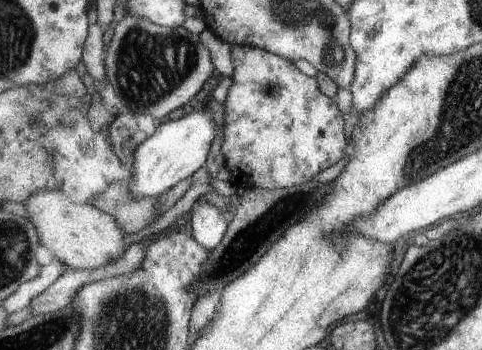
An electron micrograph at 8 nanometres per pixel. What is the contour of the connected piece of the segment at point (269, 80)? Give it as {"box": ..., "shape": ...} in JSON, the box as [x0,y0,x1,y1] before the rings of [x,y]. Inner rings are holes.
{"box":[221,44,346,190],"shape":[[[236,44],[230,46],[229,52],[231,55],[233,70],[230,75],[231,85],[228,88],[223,102],[223,121],[225,122],[225,125],[223,131],[224,139],[221,144],[221,153],[225,158],[224,167],[229,171],[232,181],[235,182],[239,173],[244,173],[244,177],[252,179],[252,185],[261,187],[265,190],[278,190],[292,186],[300,186],[304,182],[310,180],[319,171],[334,165],[334,163],[342,157],[344,145],[346,145],[346,135],[344,135],[344,117],[342,117],[342,113],[336,109],[336,105],[328,99],[328,96],[320,93],[317,81],[314,77],[302,74],[298,68],[294,66],[294,62],[292,60],[287,60],[282,56],[270,53],[269,51],[264,51],[257,47]]]}

